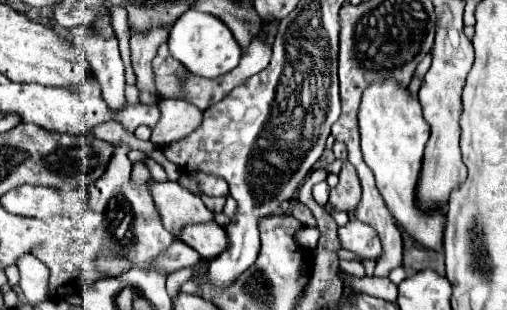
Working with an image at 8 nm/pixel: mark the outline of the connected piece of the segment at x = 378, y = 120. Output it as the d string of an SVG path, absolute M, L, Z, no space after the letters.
M396 79L374 81L362 93L358 123L360 123L364 163L372 169L376 177L376 187L384 197L388 209L392 211L394 219L424 247L434 251L442 249L444 213L442 211L422 213L416 207L414 199L424 145L430 137L430 127L422 117L418 95L412 93L408 87L400 87Z

